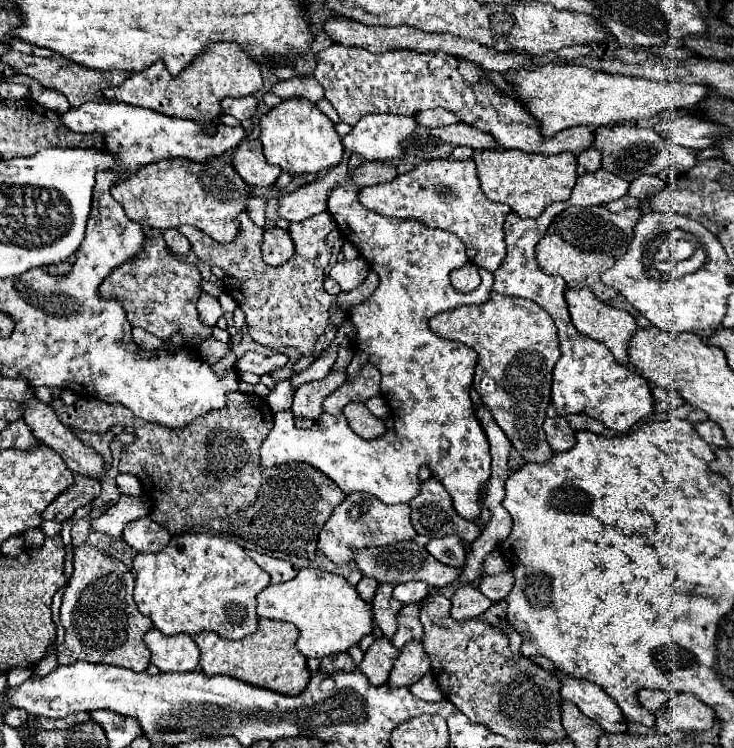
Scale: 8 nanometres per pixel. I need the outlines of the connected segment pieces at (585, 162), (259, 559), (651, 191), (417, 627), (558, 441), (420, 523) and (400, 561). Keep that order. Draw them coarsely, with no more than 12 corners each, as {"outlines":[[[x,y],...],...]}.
{"outlines":[[[586,149],[578,155],[588,173],[600,169],[600,155],[596,149]],[[256,551],[248,555],[272,577],[272,583],[284,583],[298,575],[288,563]],[[644,175],[630,183],[628,195],[636,199],[660,193],[666,183]],[[404,605],[392,645],[402,649],[422,639],[418,605]],[[566,417],[546,419],[544,433],[552,451],[574,447]],[[434,477],[410,501],[414,529],[430,539],[456,533],[472,543],[476,523],[454,511]],[[414,541],[358,549],[354,563],[378,583],[446,587],[460,569]]]}

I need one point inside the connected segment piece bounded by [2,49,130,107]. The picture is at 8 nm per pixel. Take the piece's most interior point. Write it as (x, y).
(80, 84)

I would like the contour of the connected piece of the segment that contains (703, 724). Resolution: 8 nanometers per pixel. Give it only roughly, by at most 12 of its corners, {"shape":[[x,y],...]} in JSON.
{"shape":[[692,693],[656,711],[656,731],[704,731],[714,713]]}

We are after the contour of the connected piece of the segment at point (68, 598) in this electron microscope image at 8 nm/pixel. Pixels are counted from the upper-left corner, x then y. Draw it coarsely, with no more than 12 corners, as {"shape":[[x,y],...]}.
{"shape":[[94,545],[74,547],[60,607],[58,665],[146,671],[134,575]]}

